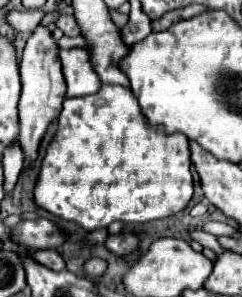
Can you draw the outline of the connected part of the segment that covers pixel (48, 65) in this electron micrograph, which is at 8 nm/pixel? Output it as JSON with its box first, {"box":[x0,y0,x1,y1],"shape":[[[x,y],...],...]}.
{"box":[19,25,65,167],"shape":[[[37,25],[37,29],[29,35],[25,43],[21,57],[21,81],[23,81],[23,93],[19,99],[19,121],[21,121],[19,145],[25,155],[25,167],[31,167],[37,159],[41,139],[47,133],[49,125],[59,117],[61,103],[65,99],[65,79],[59,63],[59,47],[51,31],[43,25]]]}

